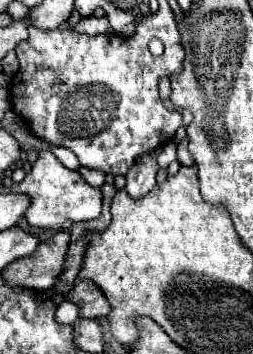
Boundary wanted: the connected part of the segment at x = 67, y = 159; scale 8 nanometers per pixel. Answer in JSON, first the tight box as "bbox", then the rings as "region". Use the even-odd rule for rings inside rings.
{"bbox":[51,146,79,170],"region":[[[51,146],[51,152],[53,152],[67,168],[73,168],[73,170],[79,168],[79,160],[75,158],[75,154],[71,154],[71,150],[63,150],[63,148],[59,148],[59,146]]]}

